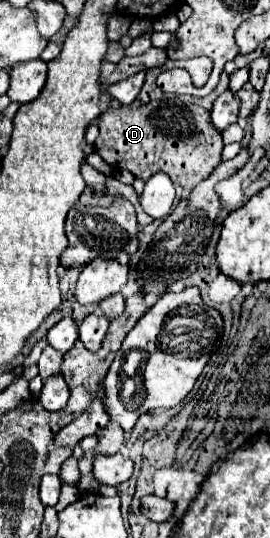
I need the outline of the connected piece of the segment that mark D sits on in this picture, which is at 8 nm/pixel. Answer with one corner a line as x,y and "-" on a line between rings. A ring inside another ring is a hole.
198,57
190,60
179,61
167,61
165,65
161,67
153,67
147,71
147,79
145,79
145,85
139,93
139,97
131,103
131,105
125,105
121,107
119,111
113,111
113,109
107,109
101,113
99,117
99,139
95,141
95,151
103,157
103,161
107,165
111,165
115,171
121,171
121,169
127,169
135,175
135,179
141,179
141,181
147,181
151,175
155,175
157,171
163,171
171,177
171,181
175,185
179,185
183,189
183,197
187,197
191,193
191,189
201,183
203,179
207,179
211,175
211,171
221,163
221,151
223,151
223,137
221,137
221,131
217,131
213,125
211,125
211,105
215,101
217,95
221,95
223,91
229,89
229,75
227,73
221,73
221,81
217,85
217,89
213,91
213,95
207,95
207,97
193,97
193,95
169,95
165,91
161,91
155,83
157,75
165,69
171,69
171,67
179,67
186,69
192,78
193,83
197,87
203,86
212,71
213,62
208,57

